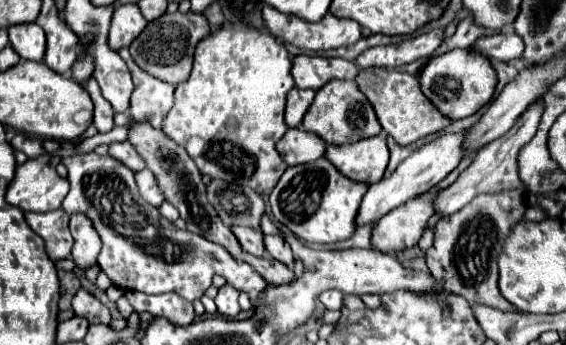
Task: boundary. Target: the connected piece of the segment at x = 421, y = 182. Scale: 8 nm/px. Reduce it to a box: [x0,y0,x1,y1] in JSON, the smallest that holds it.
[358,131,464,225]

